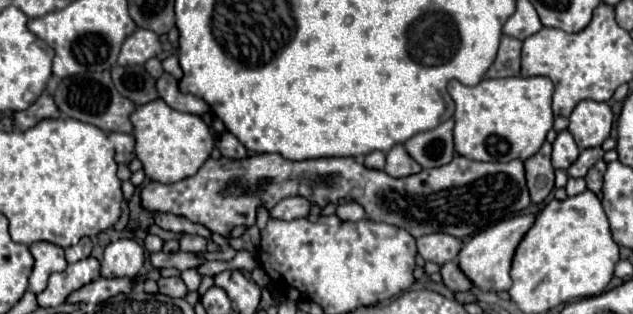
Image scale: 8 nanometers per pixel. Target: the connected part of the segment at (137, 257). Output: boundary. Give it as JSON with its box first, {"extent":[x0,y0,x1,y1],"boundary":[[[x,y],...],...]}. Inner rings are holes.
{"extent":[101,238,145,278],"boundary":[[[123,238],[111,242],[105,248],[101,260],[101,276],[105,278],[123,278],[123,276],[137,276],[143,270],[145,250],[133,238]]]}

